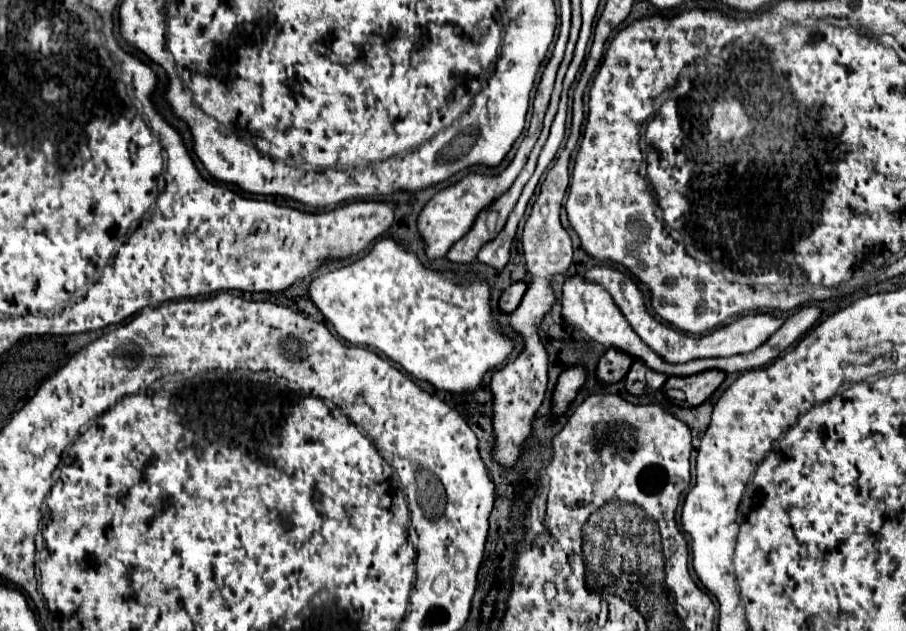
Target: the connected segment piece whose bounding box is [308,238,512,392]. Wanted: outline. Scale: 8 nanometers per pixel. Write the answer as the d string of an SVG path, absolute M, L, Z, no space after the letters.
M392 238L378 240L370 254L358 258L356 264L326 268L322 276L312 280L308 294L348 344L382 352L390 360L398 362L408 374L442 390L470 392L478 388L482 376L512 354L512 342L492 320L490 290L484 280L470 274L454 276L452 272L436 272L430 266L424 266L412 252Z

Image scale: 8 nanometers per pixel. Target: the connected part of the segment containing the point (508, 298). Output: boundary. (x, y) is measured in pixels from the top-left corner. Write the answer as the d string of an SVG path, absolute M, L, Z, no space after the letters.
M514 282L512 286L508 286L500 296L500 302L498 302L500 310L506 312L506 314L514 312L520 306L520 300L522 300L524 292L526 292L526 284L524 282Z

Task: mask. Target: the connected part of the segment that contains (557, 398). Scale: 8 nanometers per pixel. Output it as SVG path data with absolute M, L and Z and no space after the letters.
M570 366L568 370L564 370L560 374L556 390L554 390L554 404L552 404L552 412L556 416L566 412L568 404L574 400L580 386L584 384L584 380L586 380L586 372L582 366Z

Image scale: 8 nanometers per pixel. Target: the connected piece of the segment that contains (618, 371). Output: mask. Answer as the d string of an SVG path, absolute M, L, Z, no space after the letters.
M606 350L600 360L598 360L598 366L596 366L596 380L600 384L614 384L614 382L620 382L628 368L632 366L634 360L628 360L628 356L624 356L622 352L616 352L616 350Z

